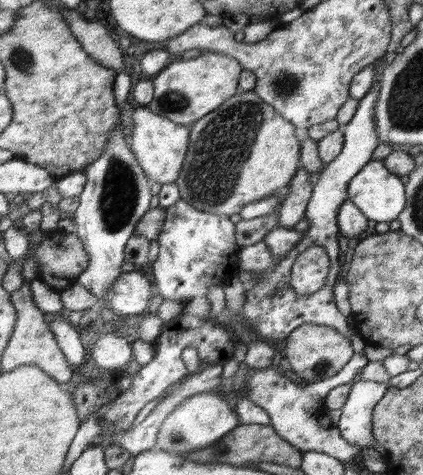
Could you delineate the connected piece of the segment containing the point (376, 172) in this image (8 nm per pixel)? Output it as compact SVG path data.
M371 160L364 165L347 186L348 199L365 217L377 223L393 222L403 212L406 205L405 186L400 176L391 173L382 160Z

